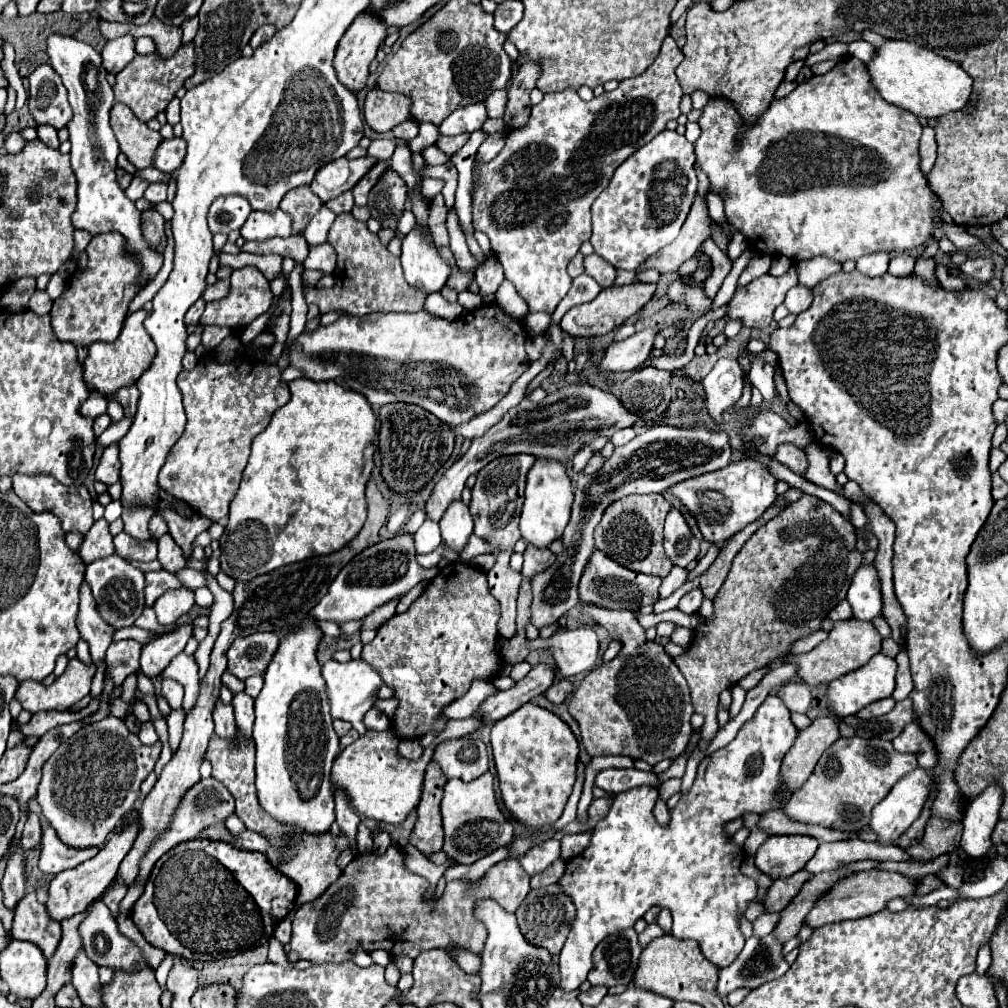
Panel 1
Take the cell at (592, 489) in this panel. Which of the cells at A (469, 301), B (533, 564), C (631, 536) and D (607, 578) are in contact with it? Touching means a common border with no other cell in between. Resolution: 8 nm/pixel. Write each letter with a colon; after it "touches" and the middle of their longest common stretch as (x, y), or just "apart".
A: apart
B: touches (545, 569)
C: touches (612, 502)
D: touches (582, 574)

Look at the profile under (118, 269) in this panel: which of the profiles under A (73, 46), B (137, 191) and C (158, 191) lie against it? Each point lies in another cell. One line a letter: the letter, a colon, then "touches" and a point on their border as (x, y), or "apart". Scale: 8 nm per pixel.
A: touches (126, 249)
B: apart
C: apart

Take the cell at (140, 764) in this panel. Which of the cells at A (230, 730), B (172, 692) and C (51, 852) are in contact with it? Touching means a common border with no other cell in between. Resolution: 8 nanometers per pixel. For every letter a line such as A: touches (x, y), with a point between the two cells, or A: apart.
A: apart
B: apart
C: touches (66, 842)

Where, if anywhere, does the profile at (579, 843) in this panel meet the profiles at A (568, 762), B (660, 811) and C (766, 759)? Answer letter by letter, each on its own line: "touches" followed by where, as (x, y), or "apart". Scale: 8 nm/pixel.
A: apart
B: apart
C: touches (586, 848)

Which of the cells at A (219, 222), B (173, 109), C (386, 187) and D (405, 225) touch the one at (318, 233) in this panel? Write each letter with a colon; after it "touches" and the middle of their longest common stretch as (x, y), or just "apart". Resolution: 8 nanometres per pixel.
A: apart
B: apart
C: apart
D: apart

